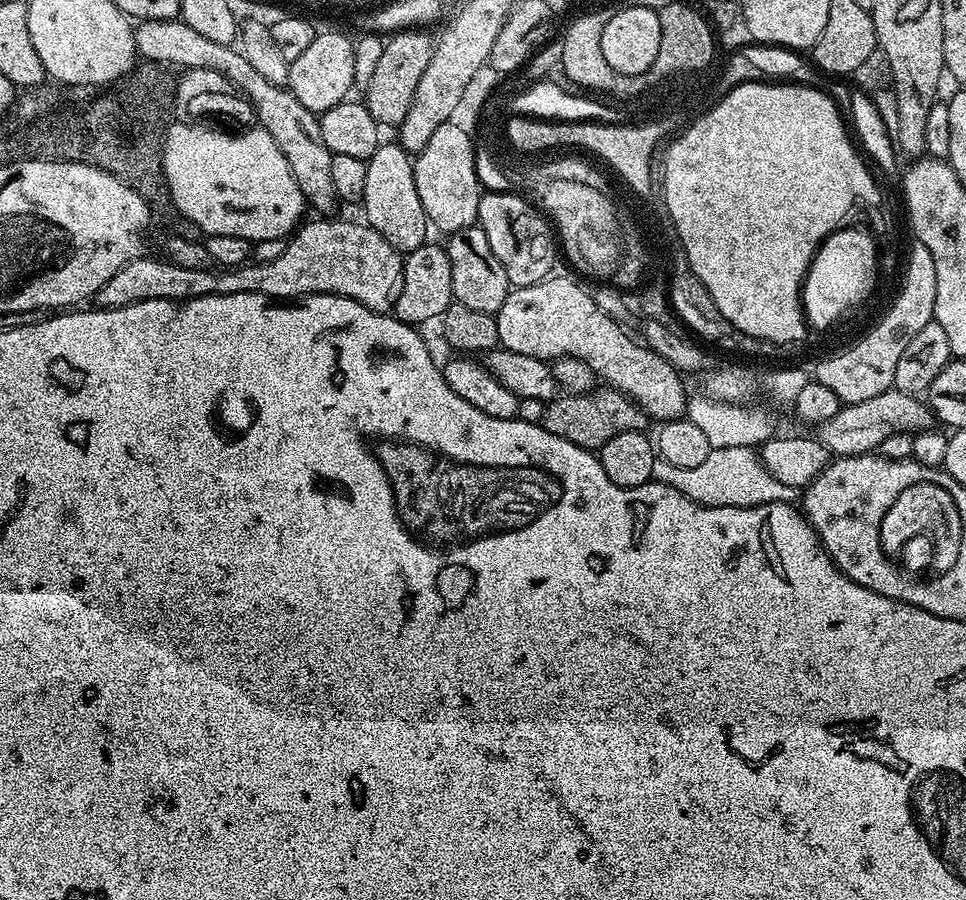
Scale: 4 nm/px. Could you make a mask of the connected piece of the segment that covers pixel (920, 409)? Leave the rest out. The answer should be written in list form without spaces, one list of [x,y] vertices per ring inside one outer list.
[[[889,390],[878,394],[878,398],[868,398],[866,402],[841,406],[838,414],[834,414],[834,418],[818,425],[814,435],[822,442],[822,446],[828,448],[833,457],[866,456],[875,453],[880,443],[890,438],[890,434],[915,434],[931,429],[933,424],[934,413],[919,395]]]

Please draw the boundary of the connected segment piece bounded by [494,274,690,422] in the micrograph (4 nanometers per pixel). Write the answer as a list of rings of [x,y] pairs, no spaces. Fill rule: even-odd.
[[[553,274],[534,286],[512,288],[504,305],[494,313],[498,326],[499,347],[514,350],[518,354],[530,354],[530,358],[559,360],[561,356],[573,356],[590,366],[607,387],[626,394],[653,421],[679,420],[688,411],[690,392],[684,389],[685,377],[670,362],[654,354],[639,339],[631,340],[621,325],[602,312],[595,304],[593,293],[568,276]]]

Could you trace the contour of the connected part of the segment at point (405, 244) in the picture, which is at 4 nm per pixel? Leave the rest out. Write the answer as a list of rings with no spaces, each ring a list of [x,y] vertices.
[[[384,142],[378,150],[374,150],[367,162],[366,194],[362,201],[363,219],[401,254],[410,253],[425,244],[429,239],[428,232],[430,233],[422,198],[418,198],[418,186],[414,186],[413,157],[405,152],[399,143]]]

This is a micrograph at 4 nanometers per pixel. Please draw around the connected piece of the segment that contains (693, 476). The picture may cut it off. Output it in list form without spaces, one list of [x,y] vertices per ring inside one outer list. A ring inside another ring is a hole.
[[[751,447],[713,448],[705,461],[690,470],[679,466],[670,466],[670,462],[657,458],[654,462],[652,480],[665,484],[701,505],[734,506],[736,508],[753,508],[755,505],[766,505],[782,501],[795,503],[800,496],[799,489],[783,485],[774,478],[761,462],[755,449]]]

